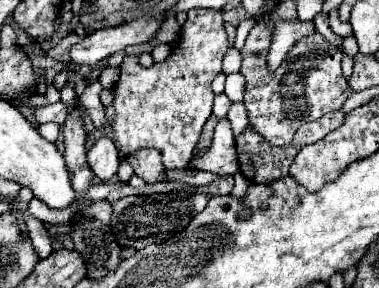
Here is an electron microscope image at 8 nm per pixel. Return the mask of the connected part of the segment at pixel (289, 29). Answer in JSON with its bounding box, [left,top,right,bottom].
[268,17,316,73]

